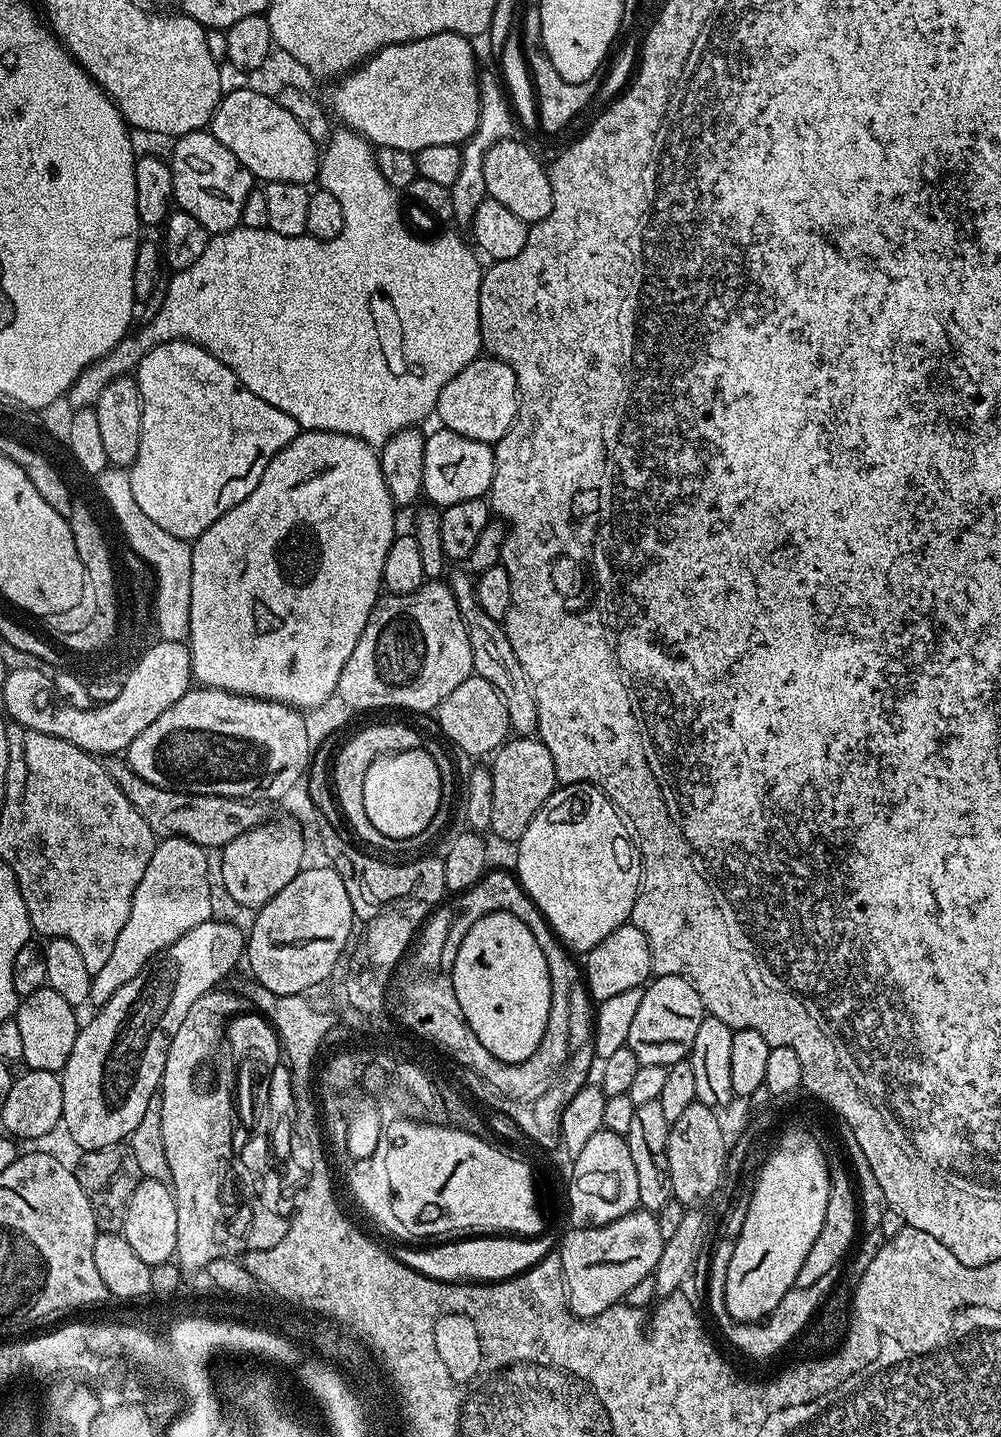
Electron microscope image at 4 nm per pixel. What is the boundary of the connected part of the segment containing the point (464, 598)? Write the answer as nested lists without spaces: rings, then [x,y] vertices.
[[[467,571],[464,572],[456,572],[452,577],[447,577],[446,583],[454,594],[454,602],[458,602],[460,620],[466,626],[466,638],[470,638],[472,671],[475,675],[486,678],[486,682],[490,682],[490,686],[498,690],[502,702],[506,702],[509,729],[516,736],[531,736],[538,729],[538,706],[526,670],[522,670],[522,662],[518,662],[518,654],[514,654],[514,646],[510,646],[510,638],[503,623],[490,618],[490,614],[486,614],[486,610],[478,606],[473,577]]]

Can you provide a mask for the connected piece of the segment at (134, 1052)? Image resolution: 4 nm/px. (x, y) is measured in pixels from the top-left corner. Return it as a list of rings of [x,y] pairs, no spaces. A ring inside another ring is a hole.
[[[213,918],[186,930],[178,942],[166,946],[120,987],[114,996],[105,1004],[95,1009],[92,1021],[81,1027],[76,1034],[74,1050],[70,1050],[70,1058],[60,1072],[60,1081],[64,1091],[64,1119],[80,1150],[114,1146],[125,1143],[132,1131],[142,1122],[142,1114],[146,1114],[146,1106],[157,1099],[160,1079],[166,1066],[166,1054],[170,1050],[170,1042],[174,1034],[178,1034],[178,1026],[190,1011],[190,1006],[198,1002],[202,994],[213,991],[232,971],[236,963],[241,963],[246,952],[246,932],[228,920]]]

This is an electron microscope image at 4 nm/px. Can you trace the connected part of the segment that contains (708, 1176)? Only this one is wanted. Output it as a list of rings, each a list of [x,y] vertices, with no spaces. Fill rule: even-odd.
[[[697,1102],[686,1106],[685,1112],[668,1125],[666,1162],[670,1186],[674,1199],[686,1206],[700,1206],[703,1200],[711,1201],[720,1189],[729,1149],[722,1142],[721,1128],[715,1116],[716,1109]]]

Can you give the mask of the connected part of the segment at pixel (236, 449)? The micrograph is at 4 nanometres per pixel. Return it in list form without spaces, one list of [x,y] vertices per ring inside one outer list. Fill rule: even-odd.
[[[171,340],[165,344],[155,344],[137,365],[134,379],[142,398],[142,438],[138,442],[138,458],[128,472],[130,490],[134,490],[134,499],[138,501],[138,506],[146,514],[146,518],[151,518],[157,526],[162,526],[166,534],[174,534],[174,538],[191,542],[202,535],[211,524],[218,522],[218,518],[222,518],[226,510],[238,506],[238,502],[245,500],[254,490],[254,486],[258,486],[258,478],[262,478],[262,470],[266,470],[274,454],[278,454],[302,431],[300,425],[294,422],[294,418],[290,418],[290,414],[282,414],[282,410],[262,402],[258,394],[250,394],[250,390],[242,386],[238,374],[234,374],[230,366],[218,362],[214,354],[210,354],[205,348],[192,343],[191,340]]]

